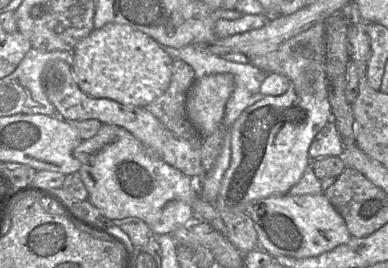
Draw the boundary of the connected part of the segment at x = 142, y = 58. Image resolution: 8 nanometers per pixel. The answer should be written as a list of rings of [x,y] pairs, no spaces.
[[[109,23],[94,29],[73,49],[72,71],[87,95],[145,108],[168,89],[172,62],[164,47],[144,32],[129,25]]]

